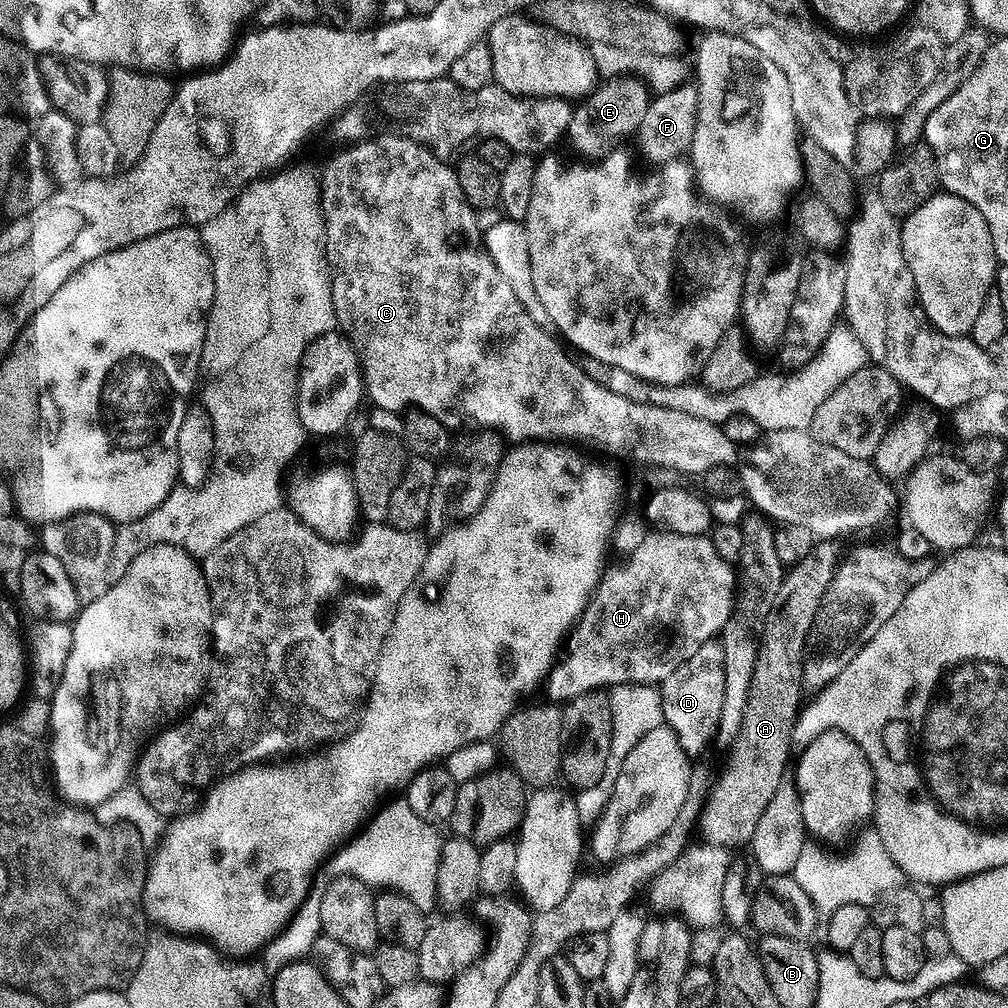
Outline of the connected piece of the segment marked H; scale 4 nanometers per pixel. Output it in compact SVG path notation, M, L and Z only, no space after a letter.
M654 530L642 538L638 548L596 581L596 588L579 620L566 637L562 655L549 669L542 691L552 702L567 702L578 694L608 690L617 684L659 685L686 658L691 658L708 640L724 631L738 597L738 572L727 564L707 536L683 536Z

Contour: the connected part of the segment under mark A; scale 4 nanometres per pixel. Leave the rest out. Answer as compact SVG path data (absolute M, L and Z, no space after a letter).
M820 538L813 543L812 548L808 553L802 557L799 557L795 562L796 565L787 569L782 586L778 590L778 598L774 598L774 606L770 610L770 614L766 618L766 626L762 630L762 638L760 639L760 649L758 650L758 662L754 662L754 678L750 678L750 698L746 698L746 714L742 716L742 730L738 732L738 738L735 743L732 744L730 749L730 755L732 757L728 760L728 769L724 772L724 777L719 780L715 785L714 791L711 793L710 799L706 804L706 815L702 820L702 828L704 824L703 836L707 843L713 844L714 846L722 846L729 850L736 850L739 844L744 846L751 845L752 839L754 838L754 829L758 827L758 821L762 818L762 813L766 810L767 804L770 803L770 798L774 798L774 793L778 791L778 786L786 779L787 770L790 768L790 760L788 764L788 755L792 752L792 735L795 734L796 728L798 729L798 721L800 719L800 709L802 707L802 701L805 699L804 692L806 693L806 685L804 682L804 658L810 647L810 637L817 627L818 621L816 619L816 612L822 606L824 601L824 595L828 592L828 587L831 586L832 580L836 577L836 570L842 563L842 557L840 557L840 548L835 539L832 538Z

